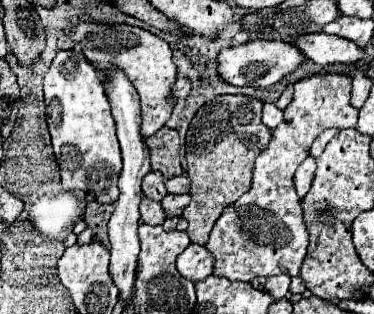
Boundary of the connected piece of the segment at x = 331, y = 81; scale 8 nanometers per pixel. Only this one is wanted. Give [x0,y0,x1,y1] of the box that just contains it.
[206,74,358,282]

